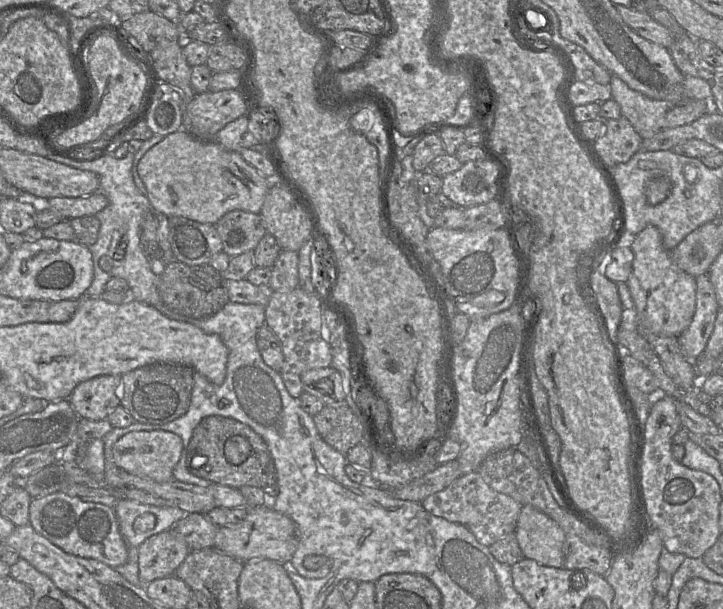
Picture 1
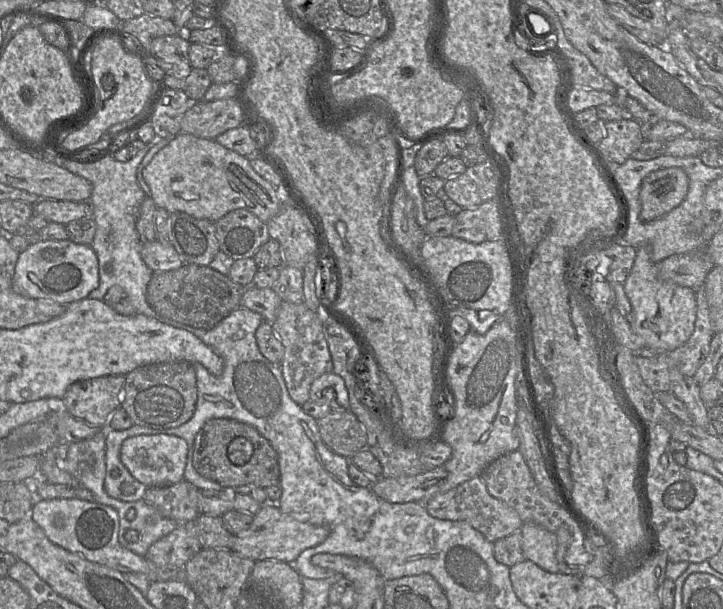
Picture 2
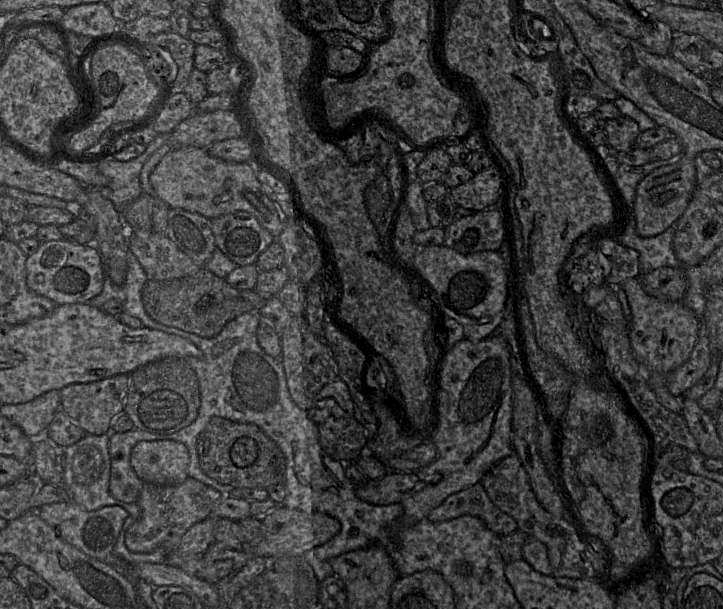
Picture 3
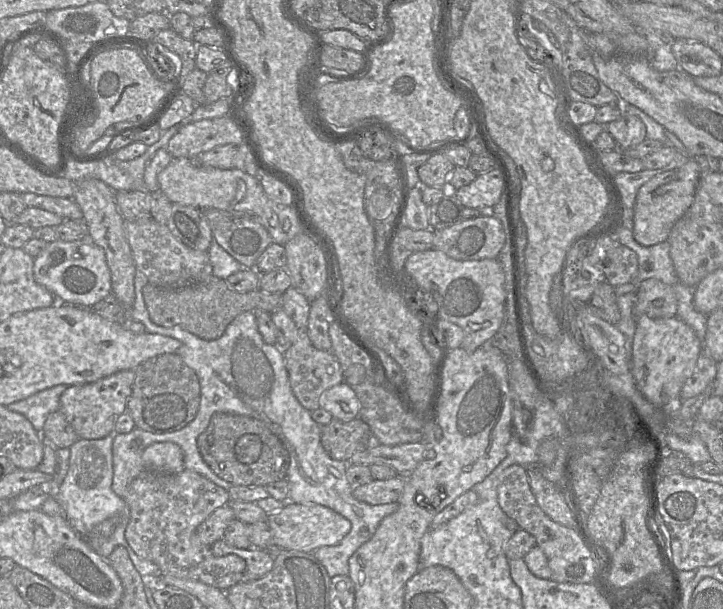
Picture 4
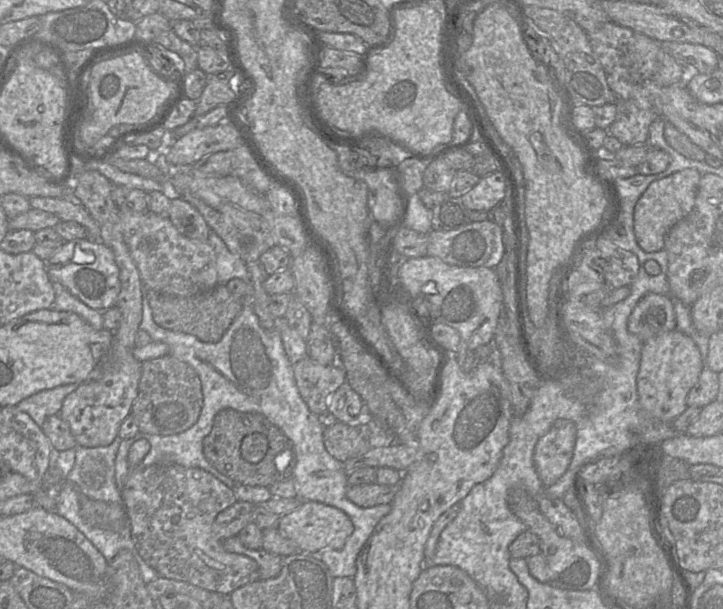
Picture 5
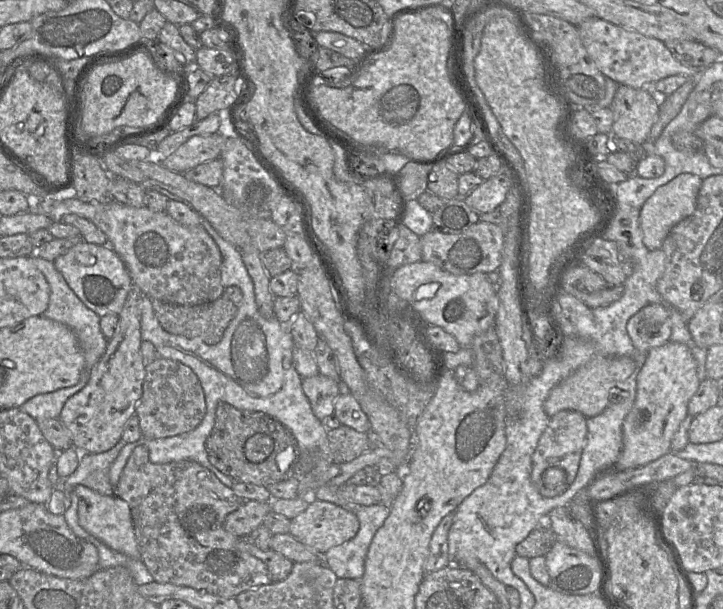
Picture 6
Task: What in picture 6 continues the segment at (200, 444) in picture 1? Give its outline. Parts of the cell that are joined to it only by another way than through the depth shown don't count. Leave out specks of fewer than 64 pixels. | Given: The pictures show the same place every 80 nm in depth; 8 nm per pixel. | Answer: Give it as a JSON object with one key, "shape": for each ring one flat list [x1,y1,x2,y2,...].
{"shape":[[226,402,217,405,215,423,205,441,205,449,210,463,232,480,264,487,293,477,300,452,293,433,280,421,264,412,240,410]]}

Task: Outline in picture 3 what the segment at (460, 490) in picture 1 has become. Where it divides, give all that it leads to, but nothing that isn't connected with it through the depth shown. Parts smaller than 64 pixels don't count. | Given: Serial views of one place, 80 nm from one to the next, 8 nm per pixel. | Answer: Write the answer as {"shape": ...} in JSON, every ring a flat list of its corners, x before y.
{"shape":[[478,482,464,490,448,496,444,502,433,509,428,519,432,522,442,522,470,515,481,519,488,529,499,536,506,536,518,530,518,524,514,518,501,511,489,498,481,482]]}

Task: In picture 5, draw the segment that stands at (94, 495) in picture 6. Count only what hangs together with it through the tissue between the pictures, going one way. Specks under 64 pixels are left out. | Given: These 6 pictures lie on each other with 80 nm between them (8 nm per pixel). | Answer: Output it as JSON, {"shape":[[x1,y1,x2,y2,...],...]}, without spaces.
{"shape":[[79,493,81,516,90,525,119,532,128,524,128,516,122,503,106,503]]}

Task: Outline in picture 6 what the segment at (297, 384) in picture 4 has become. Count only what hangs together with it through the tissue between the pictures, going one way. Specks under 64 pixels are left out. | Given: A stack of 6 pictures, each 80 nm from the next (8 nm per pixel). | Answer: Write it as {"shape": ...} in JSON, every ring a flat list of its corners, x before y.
{"shape":[[319,373,302,378,302,389,314,415,320,421,334,414,334,399,340,394,340,385,337,381]]}

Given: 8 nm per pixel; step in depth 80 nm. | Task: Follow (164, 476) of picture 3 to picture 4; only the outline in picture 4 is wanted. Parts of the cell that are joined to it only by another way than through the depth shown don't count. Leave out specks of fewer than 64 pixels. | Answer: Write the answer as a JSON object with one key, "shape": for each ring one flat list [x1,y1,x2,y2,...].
{"shape":[[156,442,144,448,142,455,144,471,151,470,166,474,183,471,183,452,173,442]]}

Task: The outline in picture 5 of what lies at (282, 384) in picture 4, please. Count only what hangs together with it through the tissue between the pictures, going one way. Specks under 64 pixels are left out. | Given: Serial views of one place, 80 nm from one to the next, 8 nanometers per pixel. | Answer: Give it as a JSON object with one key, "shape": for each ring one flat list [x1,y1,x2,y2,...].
{"shape":[[253,286,252,295,243,296,243,308,234,321,223,334,218,342,204,342,196,336,184,332,175,332,157,325,152,316,146,295,142,296,142,319,139,329,146,331,153,341,163,342,169,346,169,355,189,364,201,381,203,394,203,405,198,420,189,429,174,435,161,436,150,433,138,432,133,438,122,439,115,458,115,484,121,492,126,480,132,472,132,467,128,461,128,452,131,445,139,439,145,439,150,444,150,449,142,461,144,466,154,464,178,464,183,467,200,468,217,478,220,482,232,489,234,481,222,475,205,458,203,453,203,439,210,433,213,420,217,412,224,408,232,408,240,412,257,412,264,415,272,424,276,425,292,442,295,455,295,466,292,478,295,482,296,496,300,500,317,501,345,512,354,525,353,533,346,539,341,550,324,549,319,553,319,559,328,567,331,575,336,577,353,577,356,574,356,559,362,547,371,536,379,521,392,509,391,504,381,504,369,508,362,508,351,502,346,491,349,487,347,475,344,471,343,463,332,457,323,443,324,427,319,421,319,415,312,413,308,405,301,397,293,371,293,364,289,361,285,353,281,334,278,329,266,330,260,323,253,309]]}

